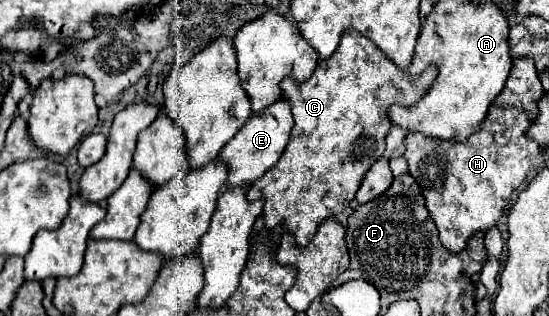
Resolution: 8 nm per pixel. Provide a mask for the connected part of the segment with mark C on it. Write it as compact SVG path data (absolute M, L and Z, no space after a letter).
M353 28L343 32L337 50L329 58L319 62L319 66L315 68L309 80L293 82L293 78L287 76L281 82L281 90L291 102L291 110L295 118L291 138L279 162L271 170L267 170L263 178L255 180L247 190L247 200L251 202L257 198L265 200L265 208L263 208L265 226L283 224L283 230L295 234L295 240L299 246L307 246L317 232L319 224L323 222L323 218L333 216L333 210L329 210L323 204L323 198L333 196L341 204L349 204L355 198L355 192L359 190L361 180L365 178L369 166L383 154L385 134L393 126L387 116L389 106L403 100L413 100L415 104L429 90L435 76L437 76L437 68L429 66L423 74L411 80L407 70L397 68L367 36L363 36Z

